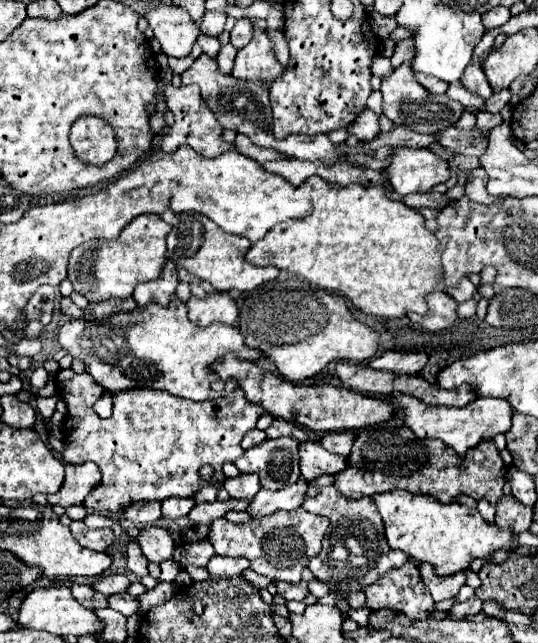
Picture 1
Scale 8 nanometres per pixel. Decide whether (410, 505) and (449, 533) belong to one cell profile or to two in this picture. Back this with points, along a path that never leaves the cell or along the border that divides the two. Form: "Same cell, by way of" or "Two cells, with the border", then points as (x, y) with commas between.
Same cell, by way of (440, 519)

